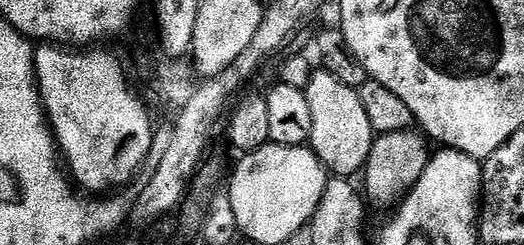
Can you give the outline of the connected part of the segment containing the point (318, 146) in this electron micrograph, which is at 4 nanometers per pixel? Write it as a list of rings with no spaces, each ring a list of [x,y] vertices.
[[[325,69],[314,71],[304,90],[311,110],[311,135],[307,142],[308,148],[313,150],[313,154],[325,164],[326,170],[334,178],[355,178],[356,173],[358,176],[364,170],[375,140],[371,123],[367,123],[367,115],[359,103],[357,90],[347,87],[347,83],[339,83],[339,79],[335,79],[335,75],[331,75]]]

